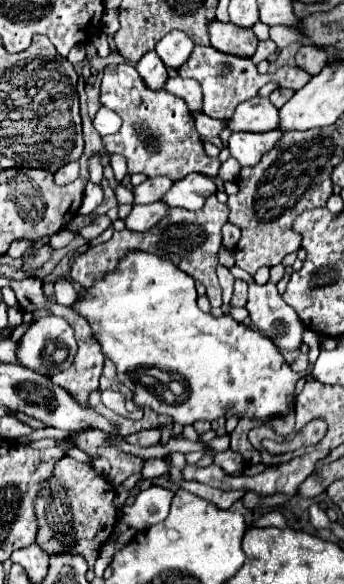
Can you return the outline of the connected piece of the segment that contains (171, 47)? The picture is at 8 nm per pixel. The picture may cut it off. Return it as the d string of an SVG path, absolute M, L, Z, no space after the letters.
M172 30L156 44L156 52L168 68L178 68L180 64L184 64L186 58L190 58L192 50L194 42L182 30Z

